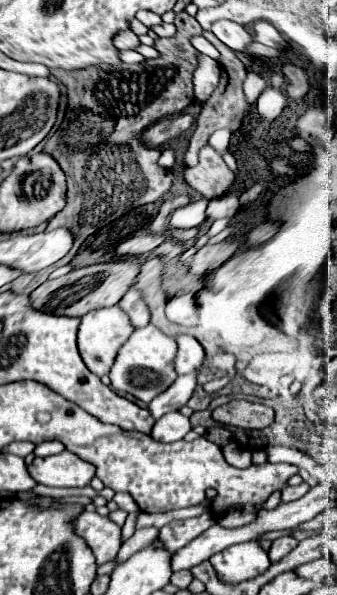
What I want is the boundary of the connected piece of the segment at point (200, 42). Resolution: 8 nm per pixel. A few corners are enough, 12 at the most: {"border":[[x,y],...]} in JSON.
{"border":[[194,36],[192,46],[204,56],[220,58],[218,50],[204,38]]}

